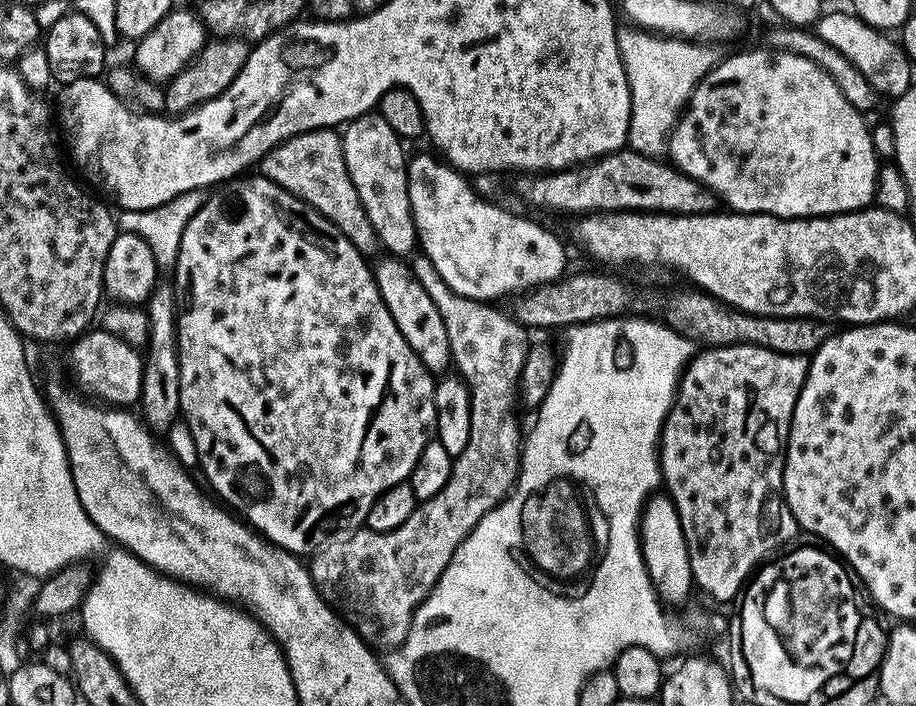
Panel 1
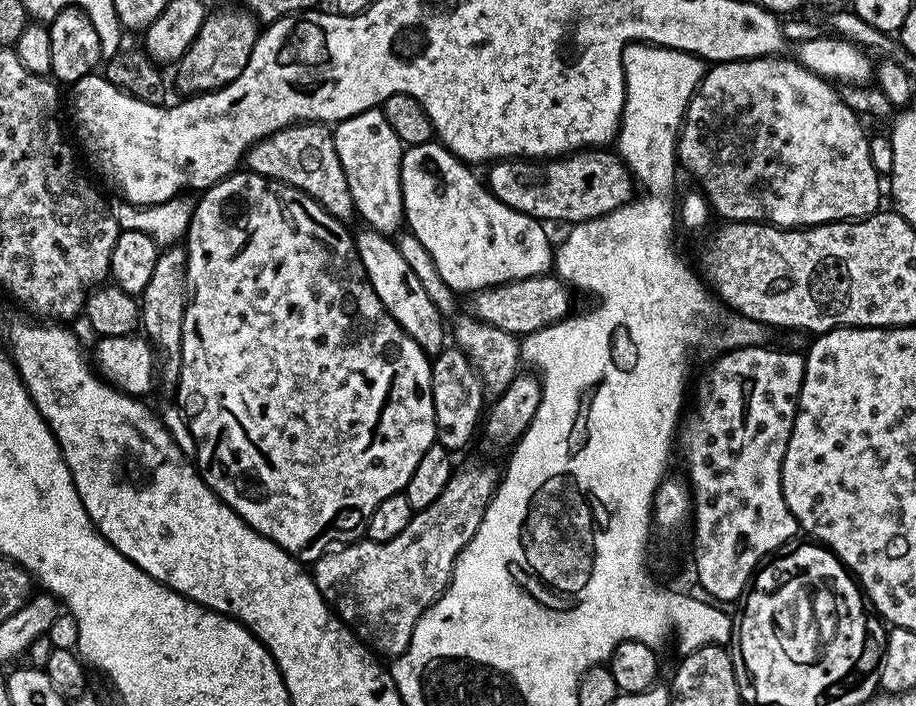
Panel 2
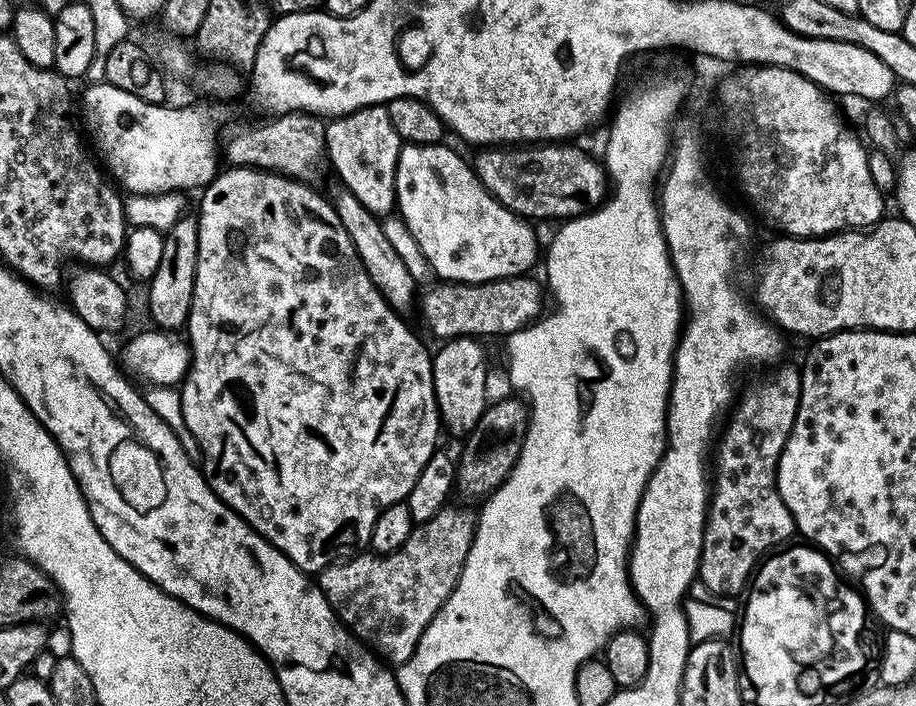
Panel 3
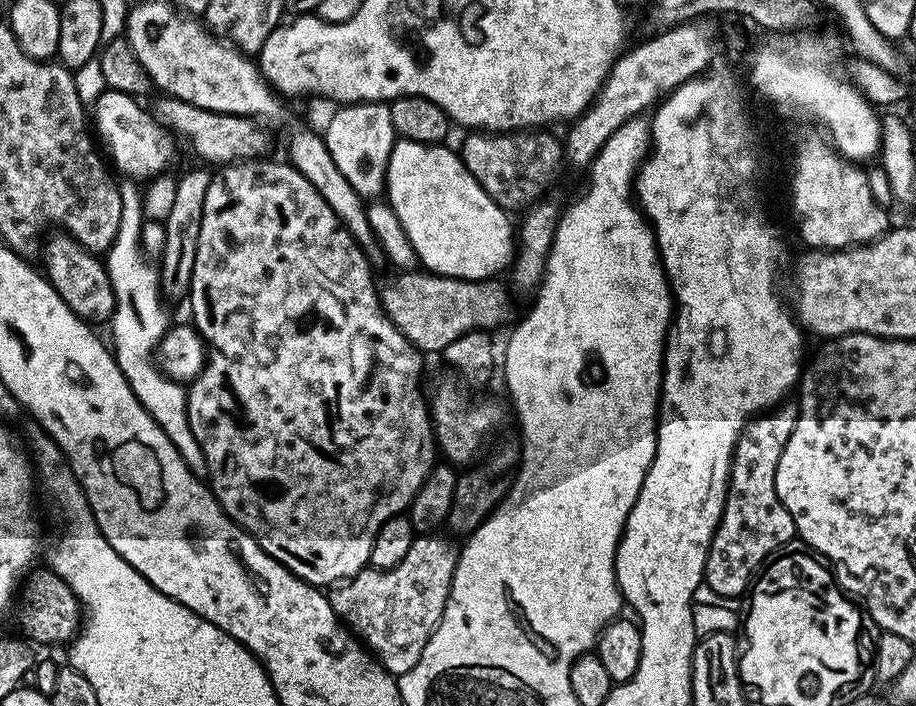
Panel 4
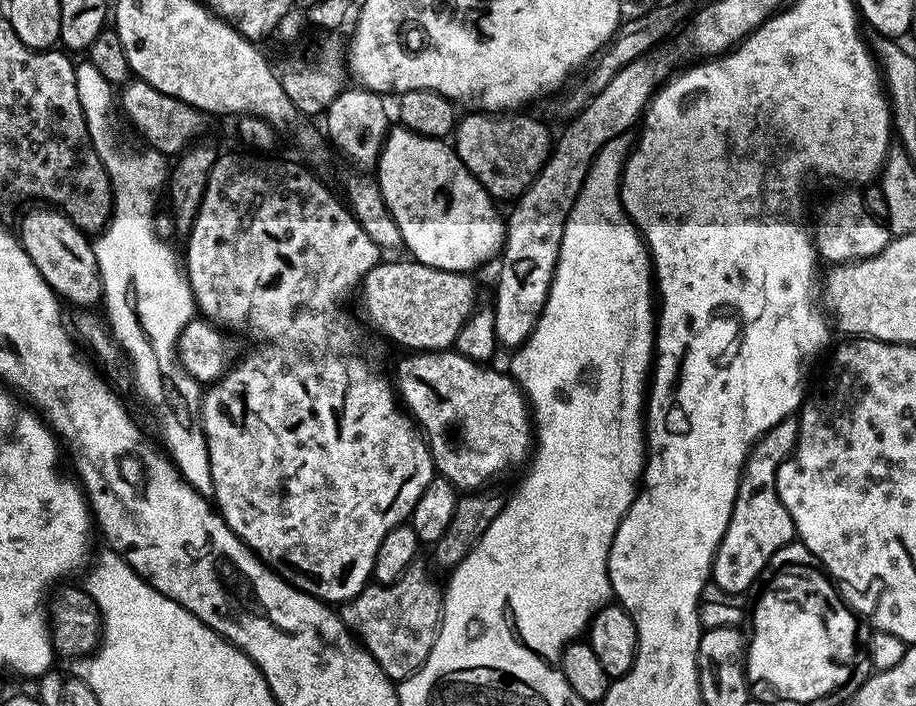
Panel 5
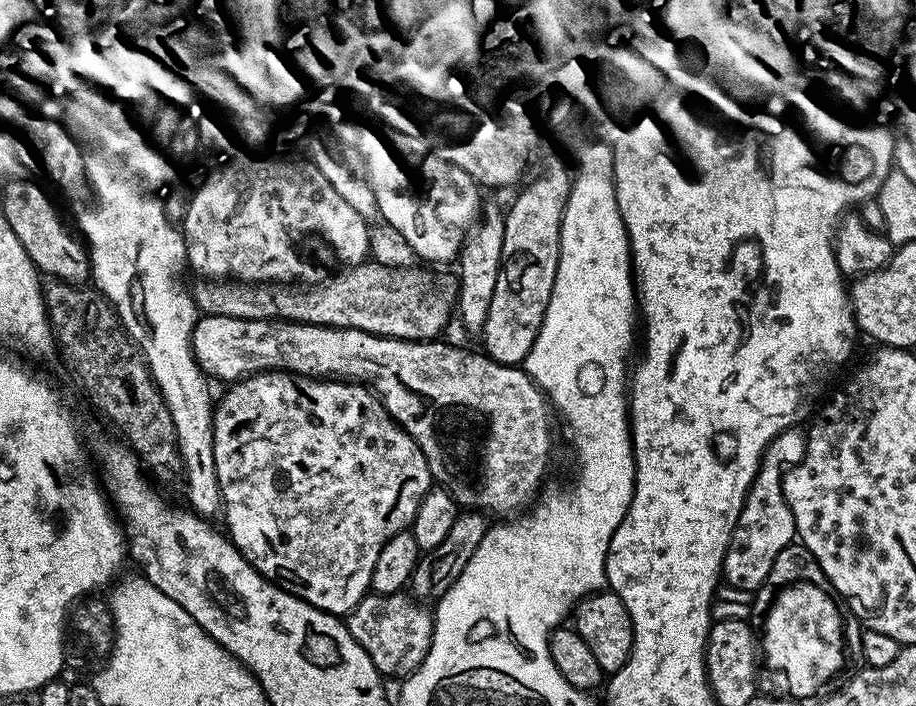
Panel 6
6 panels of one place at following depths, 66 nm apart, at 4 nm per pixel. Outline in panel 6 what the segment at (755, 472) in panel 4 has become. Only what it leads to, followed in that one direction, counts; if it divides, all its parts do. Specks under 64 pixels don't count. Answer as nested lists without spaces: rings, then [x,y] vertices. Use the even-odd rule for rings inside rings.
[[[799,427],[787,428],[768,443],[768,448],[760,460],[760,469],[746,494],[742,514],[738,514],[730,546],[724,555],[723,579],[726,584],[728,580],[729,586],[740,592],[755,594],[766,582],[778,554],[797,539],[794,514],[784,497],[784,473],[793,464],[802,462],[807,441],[807,435]]]

